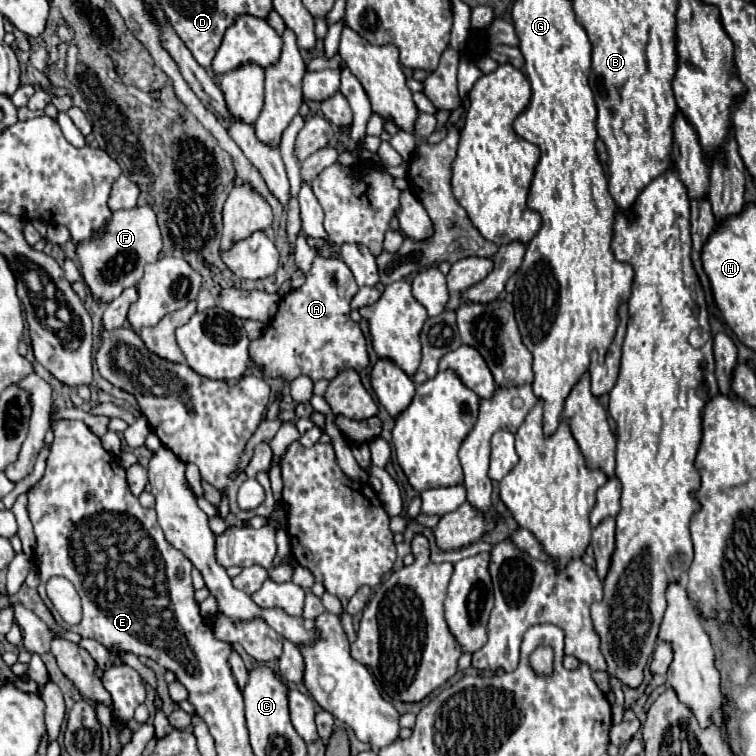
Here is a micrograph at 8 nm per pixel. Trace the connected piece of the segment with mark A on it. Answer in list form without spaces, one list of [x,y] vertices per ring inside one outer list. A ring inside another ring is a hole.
[[[317,256],[306,274],[306,282],[288,292],[280,304],[278,312],[272,318],[272,322],[266,326],[264,334],[250,342],[250,362],[261,372],[270,378],[296,378],[296,376],[307,375],[314,383],[318,380],[334,380],[342,370],[356,370],[360,372],[370,364],[368,360],[368,346],[366,338],[360,330],[360,326],[350,318],[350,300],[358,292],[356,280],[350,272],[350,268],[339,258],[322,258]]]

